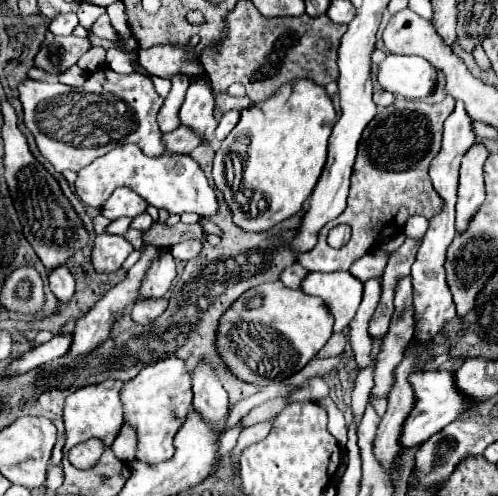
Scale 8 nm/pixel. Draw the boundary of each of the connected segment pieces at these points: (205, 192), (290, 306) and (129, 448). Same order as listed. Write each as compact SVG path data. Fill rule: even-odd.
M119 145L105 153L103 157L95 159L89 167L79 171L79 179L75 181L77 195L83 199L83 203L91 207L101 207L109 195L117 187L131 187L135 193L139 193L143 199L147 199L157 209L167 209L169 213L197 213L199 217L213 217L219 211L217 195L213 187L207 183L207 177L203 169L189 157L167 151L159 159L151 159L139 151L135 145Z
M275 281L251 287L233 301L219 319L215 347L225 367L237 379L265 387L305 367L331 335L331 313L323 299L311 297L301 289L287 289L281 281Z
M125 427L125 429L117 435L117 439L115 439L115 443L111 445L111 449L113 449L113 453L115 453L115 457L117 457L119 461L131 463L131 461L135 459L135 431L131 431L131 427Z

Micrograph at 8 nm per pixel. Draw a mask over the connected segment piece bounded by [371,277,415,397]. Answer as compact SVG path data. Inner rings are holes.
M405 277L397 283L395 289L395 313L391 317L389 331L383 339L383 347L379 353L379 363L375 369L375 387L371 389L371 395L387 397L389 387L393 383L393 369L403 359L403 353L413 339L413 287L411 279Z

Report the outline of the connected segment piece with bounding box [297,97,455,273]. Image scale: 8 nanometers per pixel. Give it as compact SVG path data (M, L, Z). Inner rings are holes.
M445 97L445 101L437 105L399 99L371 119L363 131L363 139L359 141L347 209L319 229L317 245L311 251L297 255L299 265L303 265L307 271L349 271L353 261L369 253L371 247L397 235L399 227L403 227L409 217L423 215L431 219L443 211L445 201L433 189L427 169L431 159L439 153L443 121L453 111L453 105L453 97ZM341 223L351 227L351 239L341 249L333 249L327 245L327 233Z

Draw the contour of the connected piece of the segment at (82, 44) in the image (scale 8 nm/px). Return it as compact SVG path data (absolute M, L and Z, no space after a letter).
M47 31L47 37L35 57L35 67L45 69L51 75L57 75L75 65L90 47L89 37L81 38L75 35L57 37Z

